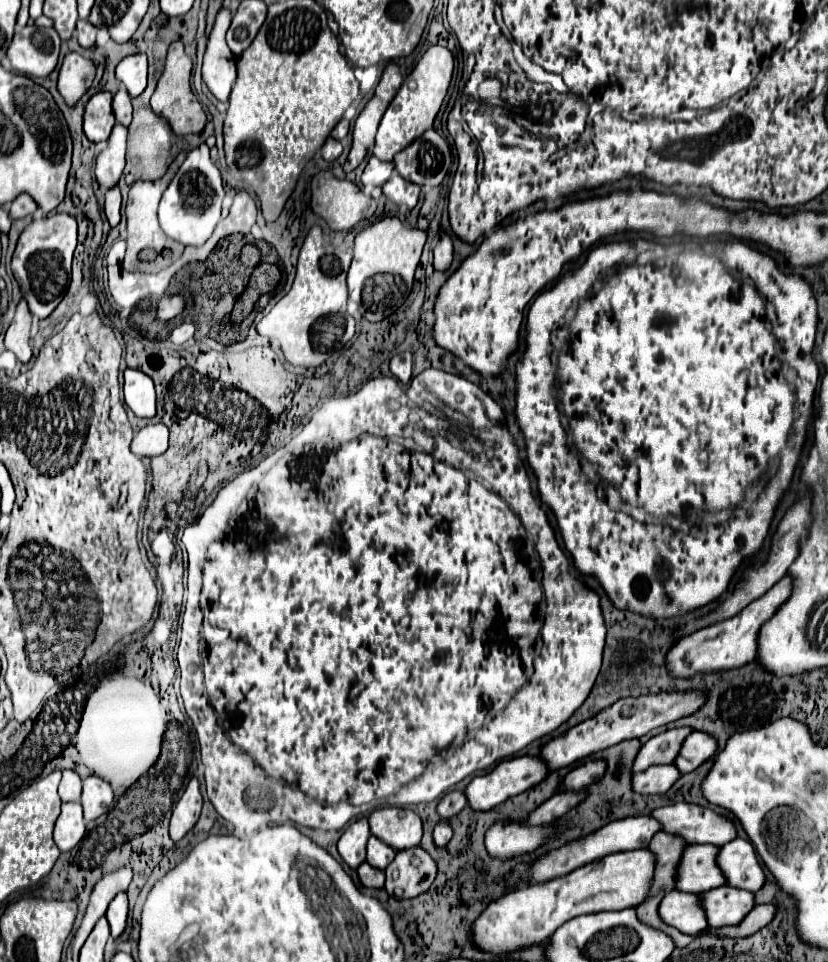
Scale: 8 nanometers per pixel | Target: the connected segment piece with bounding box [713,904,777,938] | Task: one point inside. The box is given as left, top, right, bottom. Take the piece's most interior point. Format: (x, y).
(762, 914)

